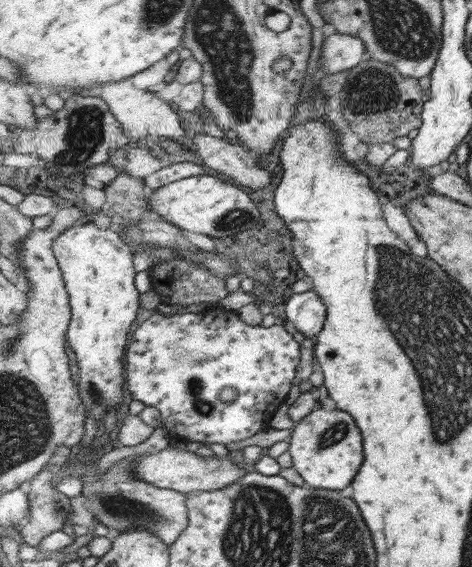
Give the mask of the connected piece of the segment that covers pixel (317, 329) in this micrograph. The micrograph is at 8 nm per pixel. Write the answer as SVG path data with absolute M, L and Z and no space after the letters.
M315 290L293 294L284 311L286 322L294 325L305 337L314 337L315 345L328 316L327 306L317 294Z

